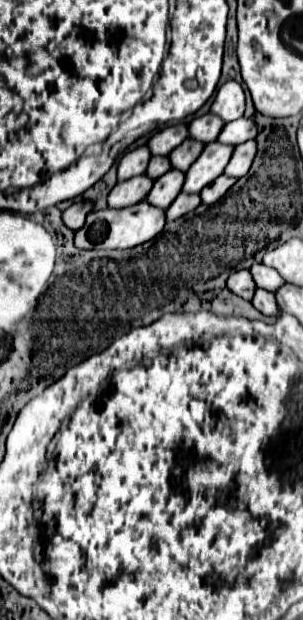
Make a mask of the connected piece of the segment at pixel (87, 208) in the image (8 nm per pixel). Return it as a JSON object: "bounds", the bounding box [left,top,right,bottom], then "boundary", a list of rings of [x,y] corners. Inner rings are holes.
{"bounds":[62,201,94,231],"boundary":[[[78,201],[78,203],[72,203],[72,205],[64,211],[64,215],[62,215],[64,225],[70,227],[70,229],[74,229],[74,231],[78,231],[78,229],[84,225],[86,215],[88,215],[92,209],[94,209],[94,203],[92,203],[92,201]]]}

